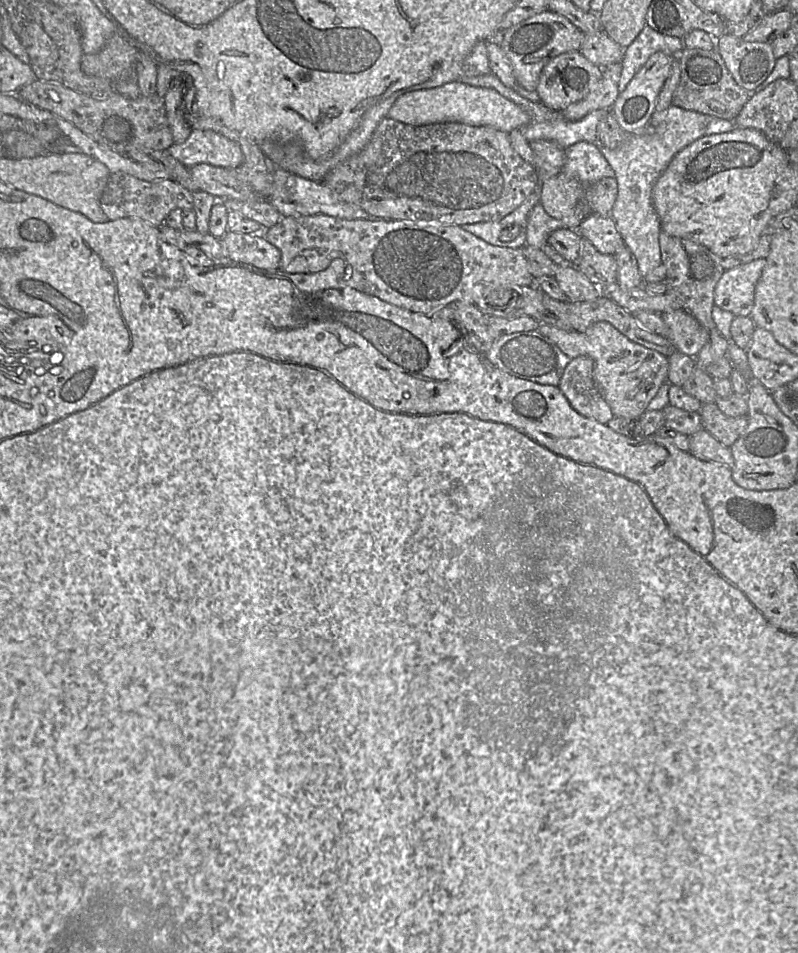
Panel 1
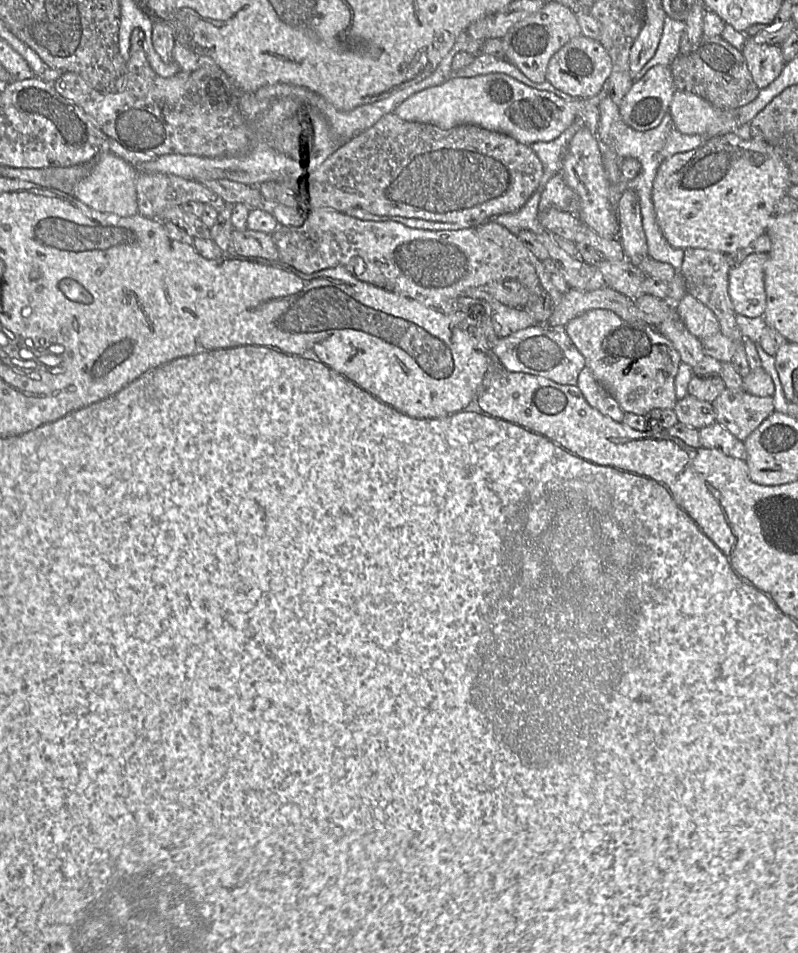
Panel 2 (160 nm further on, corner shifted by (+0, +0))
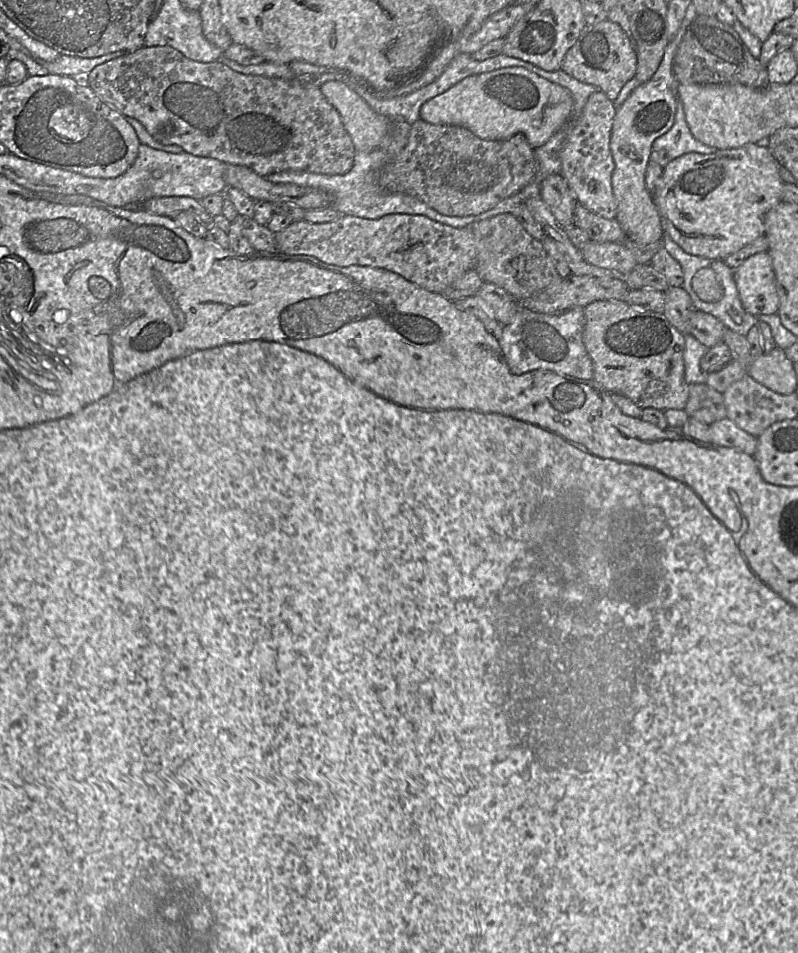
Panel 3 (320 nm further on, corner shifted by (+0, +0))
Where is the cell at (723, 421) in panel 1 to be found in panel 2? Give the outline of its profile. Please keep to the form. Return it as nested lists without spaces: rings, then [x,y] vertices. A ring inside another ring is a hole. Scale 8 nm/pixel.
[[[725,389],[711,403],[716,422],[741,441],[775,411],[773,397],[758,397],[740,390]]]

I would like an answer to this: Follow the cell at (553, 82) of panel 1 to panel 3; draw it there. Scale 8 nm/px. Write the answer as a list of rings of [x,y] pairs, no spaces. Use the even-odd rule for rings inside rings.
[[[607,19],[595,25],[586,25],[561,64],[561,70],[565,73],[582,83],[595,86],[612,101],[623,86],[634,78],[636,69],[637,54],[630,38],[618,24]]]

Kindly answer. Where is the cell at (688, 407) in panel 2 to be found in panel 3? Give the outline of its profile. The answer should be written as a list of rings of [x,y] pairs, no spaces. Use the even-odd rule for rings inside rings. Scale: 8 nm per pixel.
[[[704,382],[689,385],[684,411],[688,417],[708,426],[727,417],[723,394]]]

